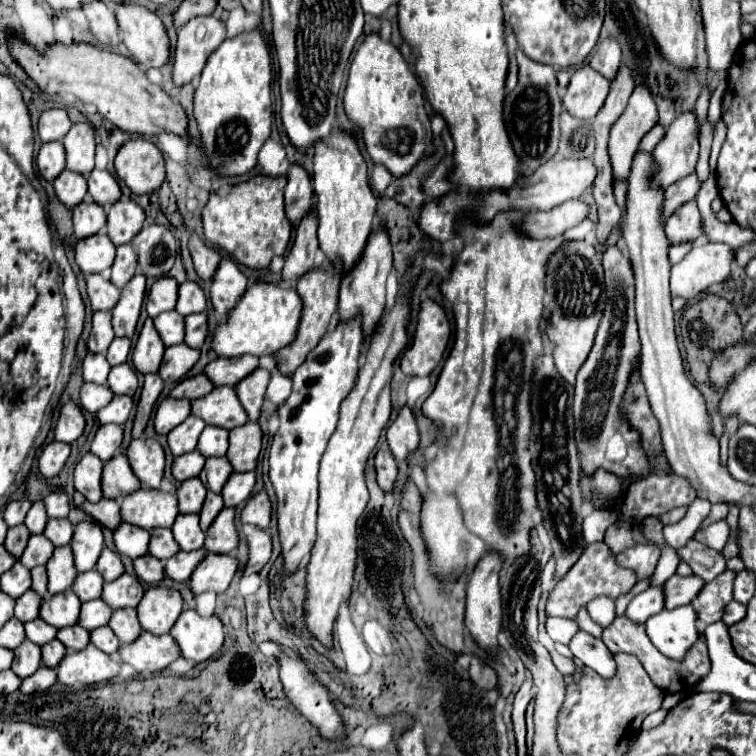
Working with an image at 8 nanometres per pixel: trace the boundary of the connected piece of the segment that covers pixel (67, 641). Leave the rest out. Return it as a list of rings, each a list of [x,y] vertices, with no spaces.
[[[72,625],[68,629],[60,629],[56,635],[60,641],[64,641],[64,645],[70,651],[80,651],[90,643],[90,631],[80,627],[80,625]]]

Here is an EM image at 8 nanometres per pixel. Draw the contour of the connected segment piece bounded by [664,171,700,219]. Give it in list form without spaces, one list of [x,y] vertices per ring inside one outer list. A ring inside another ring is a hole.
[[[696,171],[690,173],[688,177],[672,183],[668,189],[666,189],[666,203],[664,203],[664,219],[670,217],[672,209],[678,209],[680,205],[684,205],[686,201],[694,199],[696,193],[700,191],[700,181],[698,181],[698,175]]]

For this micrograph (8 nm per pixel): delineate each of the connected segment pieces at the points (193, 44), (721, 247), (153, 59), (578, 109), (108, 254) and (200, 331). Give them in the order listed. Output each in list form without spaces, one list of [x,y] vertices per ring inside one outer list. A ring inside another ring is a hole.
[[[212,15],[190,19],[178,31],[178,43],[172,61],[172,77],[176,85],[190,83],[202,73],[210,53],[226,39],[226,25]]]
[[[702,243],[702,245],[694,245],[694,249],[672,267],[672,275],[670,275],[670,291],[672,297],[680,295],[684,299],[694,299],[698,293],[702,293],[704,289],[708,289],[714,283],[722,283],[732,269],[732,261],[734,261],[734,249],[730,245],[724,243]]]
[[[132,1],[112,7],[120,25],[122,41],[136,63],[146,69],[164,67],[170,61],[170,39],[160,17]]]
[[[584,65],[570,79],[568,91],[564,95],[564,107],[574,117],[592,119],[604,105],[608,89],[610,81],[594,71],[590,65]]]
[[[106,229],[100,233],[80,239],[76,245],[76,263],[84,275],[104,273],[112,267],[116,257],[116,245],[106,235]]]
[[[206,311],[196,313],[196,315],[188,315],[186,317],[186,339],[184,339],[186,345],[200,349],[206,337],[208,337],[208,315],[206,315]]]

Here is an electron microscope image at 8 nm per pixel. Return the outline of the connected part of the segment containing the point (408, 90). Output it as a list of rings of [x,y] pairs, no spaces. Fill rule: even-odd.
[[[376,33],[364,39],[352,59],[344,107],[348,117],[360,125],[366,151],[372,161],[384,165],[394,177],[410,173],[422,157],[434,153],[424,89],[414,71],[410,71],[398,47],[382,41]]]

